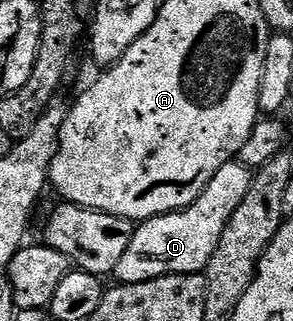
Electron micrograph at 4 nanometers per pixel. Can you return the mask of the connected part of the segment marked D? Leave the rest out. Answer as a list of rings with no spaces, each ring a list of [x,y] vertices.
[[[237,161],[225,163],[220,173],[208,181],[202,196],[195,203],[183,211],[173,211],[139,222],[134,228],[128,250],[124,257],[120,257],[120,265],[116,265],[113,278],[119,284],[124,284],[165,275],[197,275],[205,272],[216,245],[220,245],[224,225],[228,225],[232,213],[236,213],[240,201],[244,201],[244,196],[248,194],[251,178],[251,168]]]

